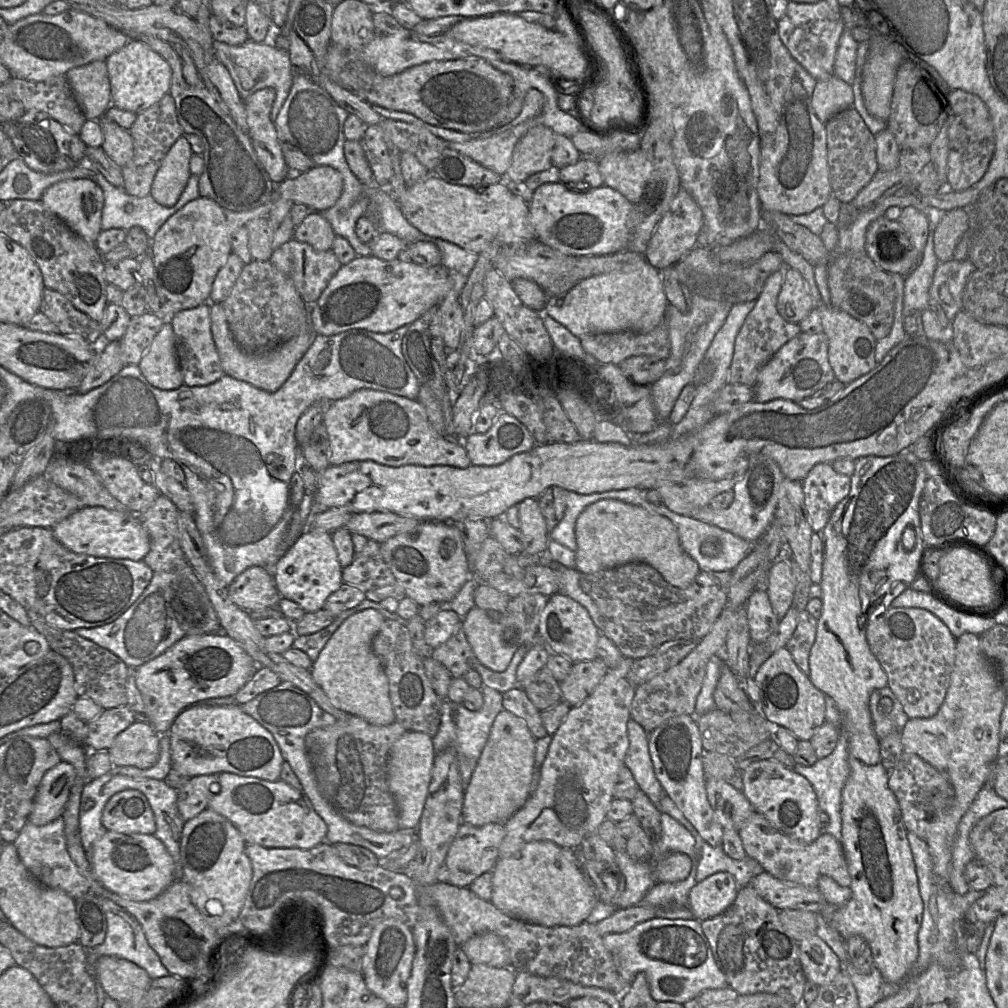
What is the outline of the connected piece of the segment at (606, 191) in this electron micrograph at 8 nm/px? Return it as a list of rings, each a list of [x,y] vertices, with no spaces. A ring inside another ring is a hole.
[[[545,183],[533,192],[528,206],[529,221],[536,239],[572,256],[602,256],[626,250],[629,242],[628,221],[633,204],[606,185],[587,189],[576,184],[565,187],[566,184]]]

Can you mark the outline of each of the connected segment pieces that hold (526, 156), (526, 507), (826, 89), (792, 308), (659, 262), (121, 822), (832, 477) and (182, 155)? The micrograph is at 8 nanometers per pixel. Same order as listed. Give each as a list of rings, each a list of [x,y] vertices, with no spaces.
[[[538,125],[529,129],[516,144],[505,178],[524,182],[535,173],[575,164],[581,157],[569,137]]]
[[[527,498],[518,506],[524,553],[537,554],[548,549],[550,535],[536,498]]]
[[[835,75],[817,81],[810,96],[813,110],[823,124],[837,113],[852,107],[853,100],[852,86]]]
[[[786,268],[776,301],[778,314],[786,322],[799,324],[812,308],[814,299],[807,281],[797,270]]]
[[[680,188],[651,236],[644,253],[645,259],[659,271],[675,264],[697,246],[697,236],[702,226],[703,214],[700,207],[686,190]]]
[[[123,790],[114,794],[102,813],[107,831],[123,834],[154,835],[156,821],[147,797],[138,790]]]
[[[831,463],[816,464],[802,480],[810,525],[821,533],[835,507],[849,494],[851,476],[838,474]]]
[[[182,135],[170,148],[158,169],[150,194],[160,205],[171,207],[177,203],[191,176],[190,143]]]

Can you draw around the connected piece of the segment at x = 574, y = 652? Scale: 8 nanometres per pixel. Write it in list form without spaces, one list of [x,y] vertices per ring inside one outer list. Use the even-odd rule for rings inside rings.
[[[561,593],[548,598],[540,616],[538,634],[551,653],[563,655],[573,663],[593,660],[598,657],[597,641],[601,632],[586,608]]]

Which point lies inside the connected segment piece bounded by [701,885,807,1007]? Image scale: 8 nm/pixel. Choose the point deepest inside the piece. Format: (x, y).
(752, 949)

